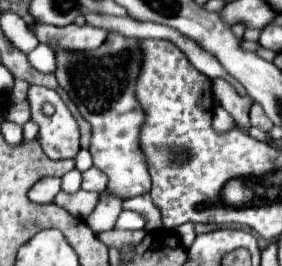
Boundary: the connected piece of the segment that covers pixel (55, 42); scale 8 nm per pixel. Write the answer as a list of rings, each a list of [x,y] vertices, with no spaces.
[[[35,23],[33,35],[37,37],[39,43],[49,45],[51,49],[61,49],[61,51],[89,51],[91,49],[93,51],[105,41],[107,31],[91,27],[91,25],[53,27],[53,25]]]

